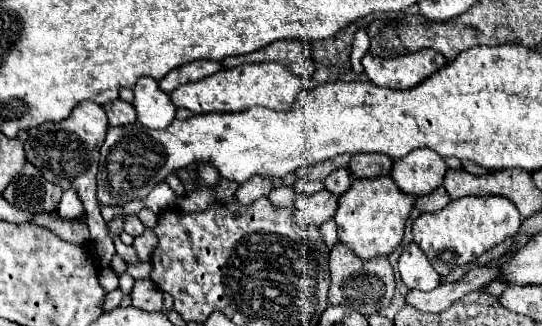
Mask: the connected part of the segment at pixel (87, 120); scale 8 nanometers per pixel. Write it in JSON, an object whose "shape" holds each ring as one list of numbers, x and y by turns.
{"shape":[[79,102,69,118,61,122,45,122,37,128,29,130,29,136,25,140,25,158,29,164,39,168,39,172,45,176,47,182,59,186,61,190,75,190,79,200,83,202,83,208,87,212,87,226,91,232,91,244,95,250,95,256,99,260,99,268,107,268,115,246,105,230,105,220,101,216,99,204,95,200,95,176,99,166,99,150,105,142,105,134,109,130,109,122,105,116,105,110,95,102]]}

